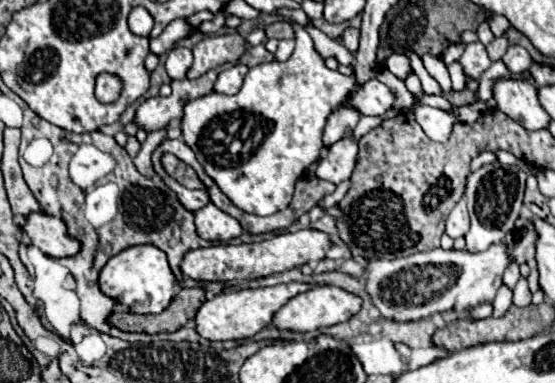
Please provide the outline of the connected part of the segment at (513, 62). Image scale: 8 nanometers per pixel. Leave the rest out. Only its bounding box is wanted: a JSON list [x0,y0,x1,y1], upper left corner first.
[501,46,533,74]

